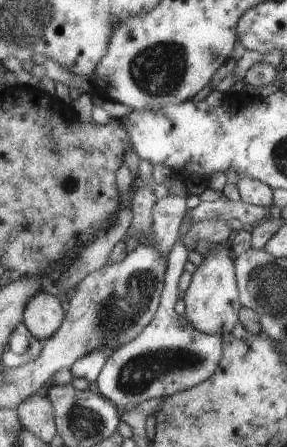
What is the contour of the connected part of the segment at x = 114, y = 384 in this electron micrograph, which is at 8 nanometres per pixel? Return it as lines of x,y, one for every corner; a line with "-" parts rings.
187,213
182,218
176,241
167,255
165,286
152,321
142,329
138,337
114,351
97,377
94,385
96,391
113,401
121,410
134,407
152,397
171,396
202,383
216,371
222,357
220,335
198,333
183,315
175,312
175,303
179,297
178,279
184,273
189,254
184,239
190,227
192,225

